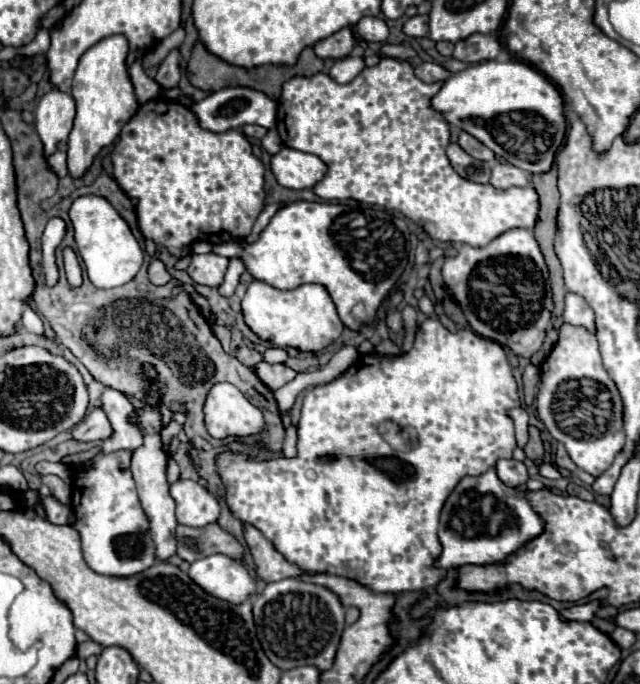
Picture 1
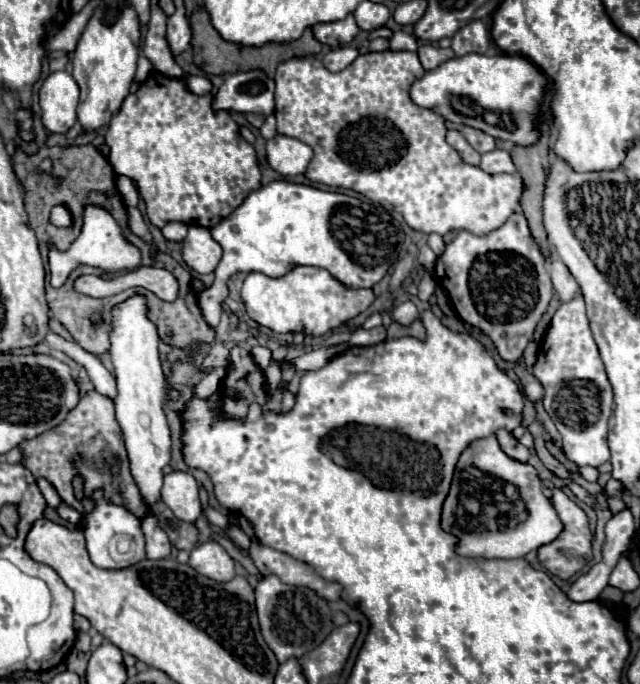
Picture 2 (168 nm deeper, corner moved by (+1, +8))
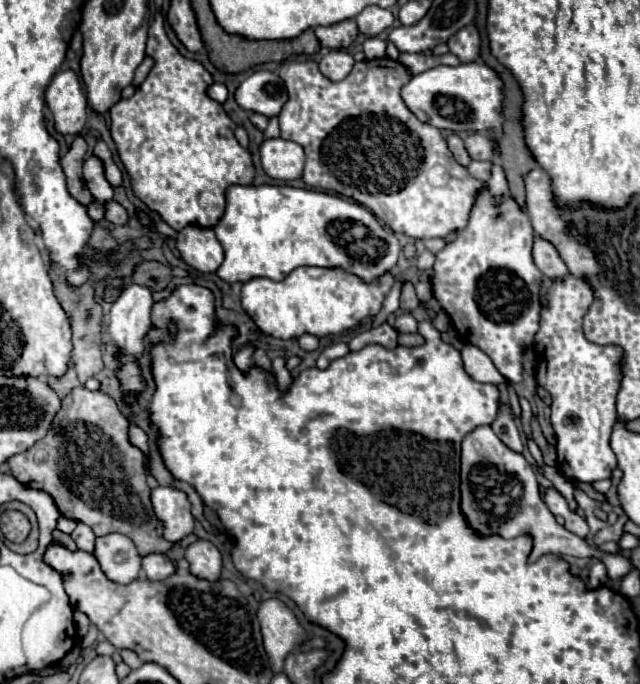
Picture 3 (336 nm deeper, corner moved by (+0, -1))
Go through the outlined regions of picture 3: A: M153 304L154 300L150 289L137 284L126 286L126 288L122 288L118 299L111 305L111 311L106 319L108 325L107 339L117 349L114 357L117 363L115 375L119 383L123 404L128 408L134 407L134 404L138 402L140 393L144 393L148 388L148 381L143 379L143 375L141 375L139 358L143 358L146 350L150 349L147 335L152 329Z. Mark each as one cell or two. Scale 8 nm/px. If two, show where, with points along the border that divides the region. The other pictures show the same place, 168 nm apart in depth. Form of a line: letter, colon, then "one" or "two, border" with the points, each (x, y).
A: one

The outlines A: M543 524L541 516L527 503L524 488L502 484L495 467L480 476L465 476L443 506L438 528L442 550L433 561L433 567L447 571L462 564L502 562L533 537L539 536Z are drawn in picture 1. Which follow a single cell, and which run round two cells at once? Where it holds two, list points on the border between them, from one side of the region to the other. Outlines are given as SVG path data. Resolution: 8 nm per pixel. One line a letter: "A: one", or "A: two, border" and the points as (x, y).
A: one

